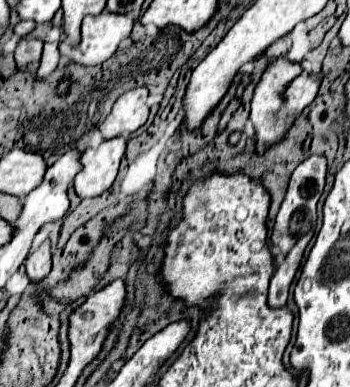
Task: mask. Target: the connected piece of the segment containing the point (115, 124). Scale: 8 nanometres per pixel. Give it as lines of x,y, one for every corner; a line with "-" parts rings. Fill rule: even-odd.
133,88
117,98
113,104
109,116
105,122
101,122
99,130
105,140
117,138
117,136
129,136
135,130
139,130
149,116
149,108
145,104
147,100
147,88

